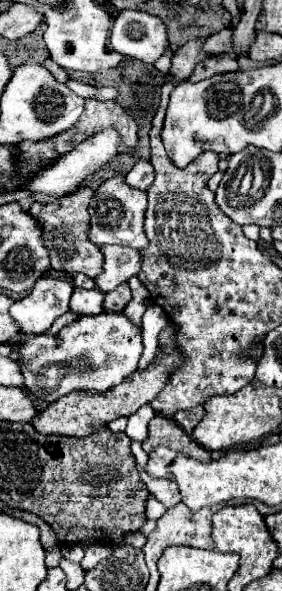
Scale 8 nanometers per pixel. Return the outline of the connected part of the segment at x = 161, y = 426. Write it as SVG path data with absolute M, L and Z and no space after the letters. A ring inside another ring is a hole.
M152 418L152 424L148 424L150 436L148 440L142 444L142 448L150 454L154 448L158 446L166 446L178 452L188 454L190 458L196 458L200 462L210 462L212 456L206 448L202 448L200 444L196 444L196 440L192 440L192 436L188 436L178 424L176 420L168 420L168 418Z

